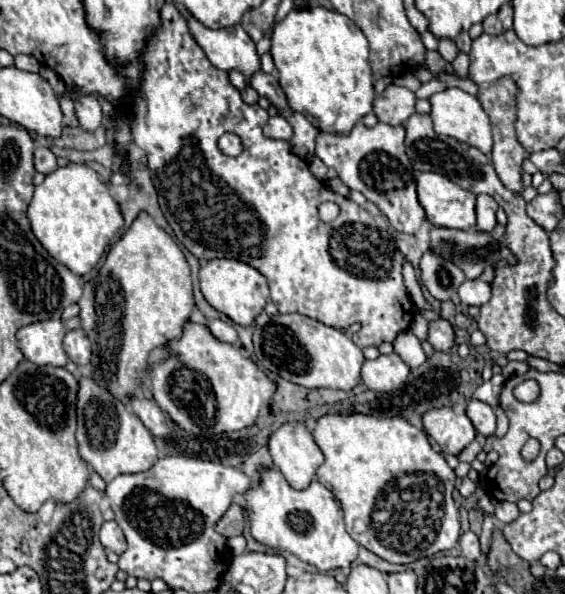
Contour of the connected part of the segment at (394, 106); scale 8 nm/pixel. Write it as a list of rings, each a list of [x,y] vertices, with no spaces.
[[[390,84],[380,96],[374,98],[374,114],[380,122],[398,126],[410,118],[410,114],[414,112],[414,104],[416,98],[412,90]]]

